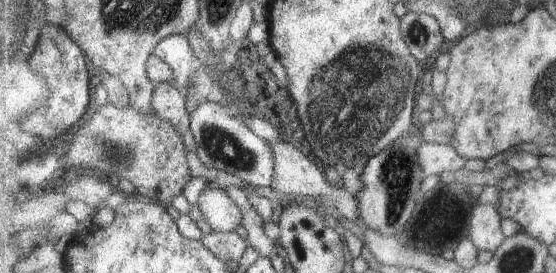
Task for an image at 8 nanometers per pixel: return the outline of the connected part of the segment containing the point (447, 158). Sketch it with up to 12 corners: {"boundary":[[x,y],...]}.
{"boundary":[[450,144],[419,148],[426,175],[463,170],[466,158]]}

